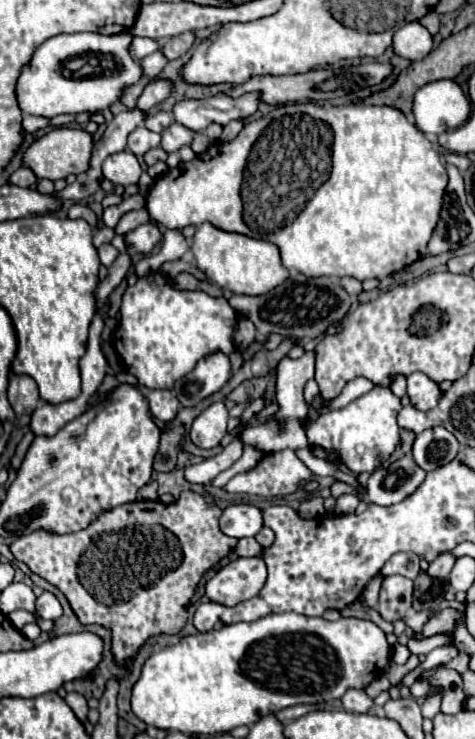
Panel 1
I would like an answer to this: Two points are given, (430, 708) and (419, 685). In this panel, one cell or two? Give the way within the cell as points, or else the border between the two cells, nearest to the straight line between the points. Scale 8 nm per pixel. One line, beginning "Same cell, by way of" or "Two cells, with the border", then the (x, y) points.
Two cells, with the border (421, 701), (425, 699), (425, 697), (429, 697), (432, 695)

